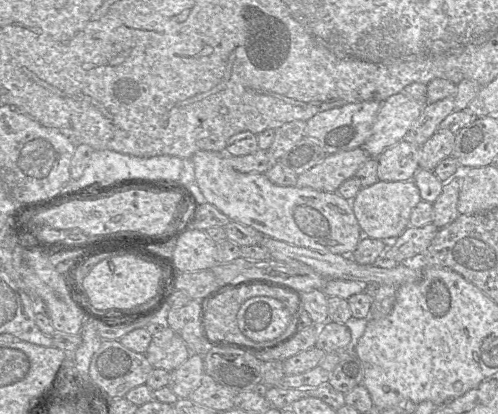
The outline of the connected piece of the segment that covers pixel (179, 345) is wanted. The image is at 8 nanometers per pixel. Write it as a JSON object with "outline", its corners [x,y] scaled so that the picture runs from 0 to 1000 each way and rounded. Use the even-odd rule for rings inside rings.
{"outline":[[[335,790],[305,809],[291,857],[307,889],[347,896],[382,862],[382,845],[365,814]]]}

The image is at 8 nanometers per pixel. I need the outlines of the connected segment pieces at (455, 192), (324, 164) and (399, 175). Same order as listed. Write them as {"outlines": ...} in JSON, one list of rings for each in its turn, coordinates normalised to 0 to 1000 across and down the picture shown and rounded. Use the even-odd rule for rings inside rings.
{"outlines":[[[[912,425],[890,444],[886,469],[869,490],[867,539],[878,551],[892,551],[922,522],[918,495],[924,452],[926,432],[922,425]]],[[[729,355],[661,372],[643,394],[600,423],[594,449],[677,464],[683,447],[707,430],[741,382]]],[[[815,336],[773,360],[759,384],[759,432],[775,440],[821,437],[841,408],[843,355]]]]}

